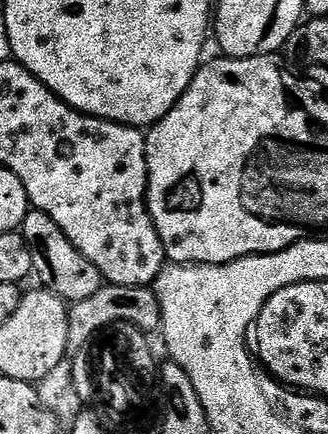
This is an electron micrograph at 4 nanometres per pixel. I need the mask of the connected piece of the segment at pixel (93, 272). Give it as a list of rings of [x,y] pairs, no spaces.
[[[31,209],[28,217],[24,217],[20,230],[32,249],[34,275],[42,278],[46,282],[43,284],[49,290],[57,292],[67,304],[84,301],[102,288],[104,280],[100,269],[96,269],[96,265],[92,265],[92,261],[88,261],[88,257],[84,257],[84,253],[76,249],[76,245],[72,245],[72,241],[62,232],[60,225],[56,225],[56,221],[48,217],[48,213]]]

